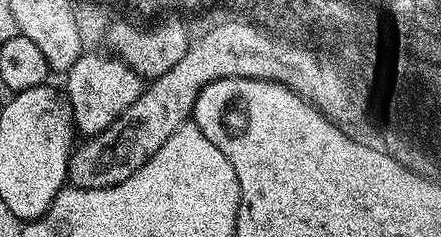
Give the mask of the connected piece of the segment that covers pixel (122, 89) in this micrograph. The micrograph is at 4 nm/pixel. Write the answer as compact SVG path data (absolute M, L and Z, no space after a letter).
M82 51L81 57L69 67L64 77L63 92L73 112L73 127L85 138L107 130L107 126L111 126L111 122L115 122L115 118L119 118L123 110L139 98L143 87L143 78L131 70L131 66L117 56L102 52Z

